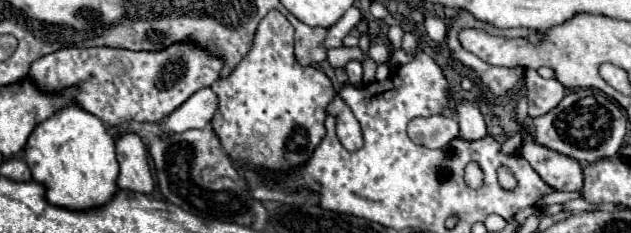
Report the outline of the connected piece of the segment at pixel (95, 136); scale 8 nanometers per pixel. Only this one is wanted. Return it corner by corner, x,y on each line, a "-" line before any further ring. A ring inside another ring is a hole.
76,103
62,107
34,127
24,147
24,159
32,171
32,177
46,187
46,199
56,207
78,211
98,207
98,203
106,203
106,199
110,199
110,195
118,189
114,139
96,115
84,111

